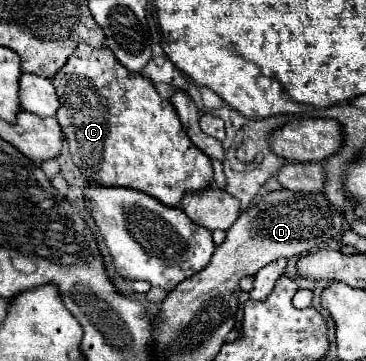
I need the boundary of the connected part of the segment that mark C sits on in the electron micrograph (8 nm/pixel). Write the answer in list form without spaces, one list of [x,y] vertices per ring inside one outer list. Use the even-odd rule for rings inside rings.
[[[85,43],[77,45],[65,67],[51,81],[61,97],[61,109],[55,117],[63,127],[73,163],[89,179],[89,183],[97,183],[101,187],[137,189],[167,207],[177,207],[187,191],[201,191],[203,187],[209,187],[213,179],[211,159],[191,143],[173,105],[155,91],[151,81],[125,69],[109,47],[93,49]]]

